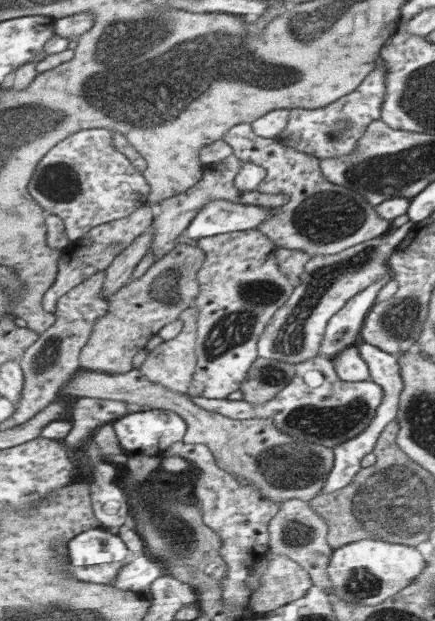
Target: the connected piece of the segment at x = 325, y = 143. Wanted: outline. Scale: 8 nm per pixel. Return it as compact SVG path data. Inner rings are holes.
M379 58L377 68L359 84L355 92L349 92L349 96L341 96L335 104L327 104L325 108L317 110L293 108L287 128L279 136L275 136L275 140L281 146L287 148L291 146L293 150L315 156L319 160L351 156L357 150L357 144L363 138L371 120L381 118L379 106L383 106L383 100L385 100L385 64Z

